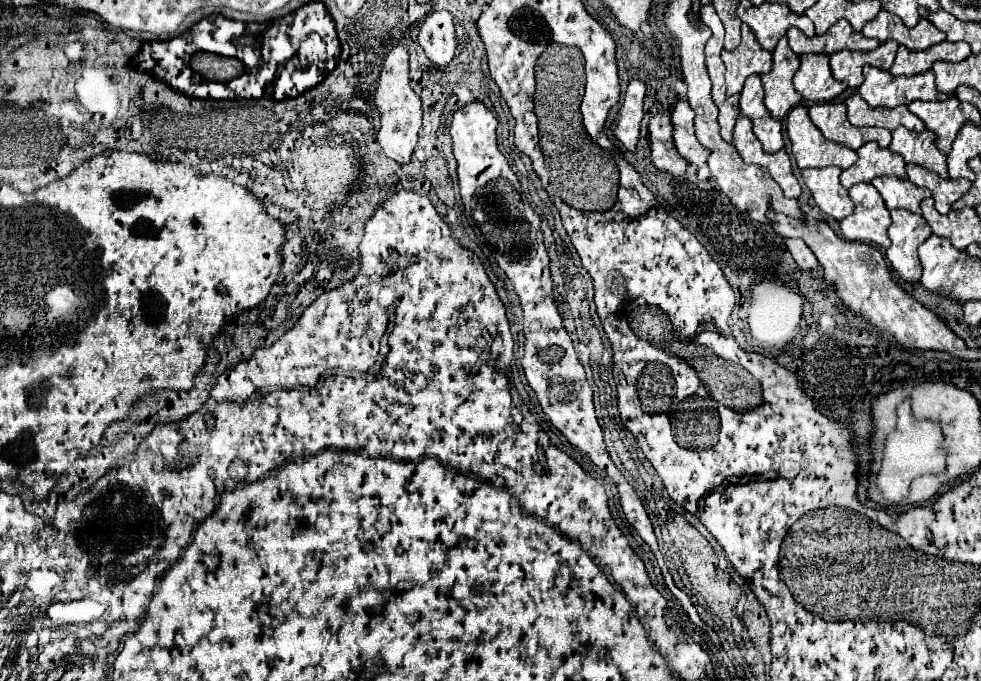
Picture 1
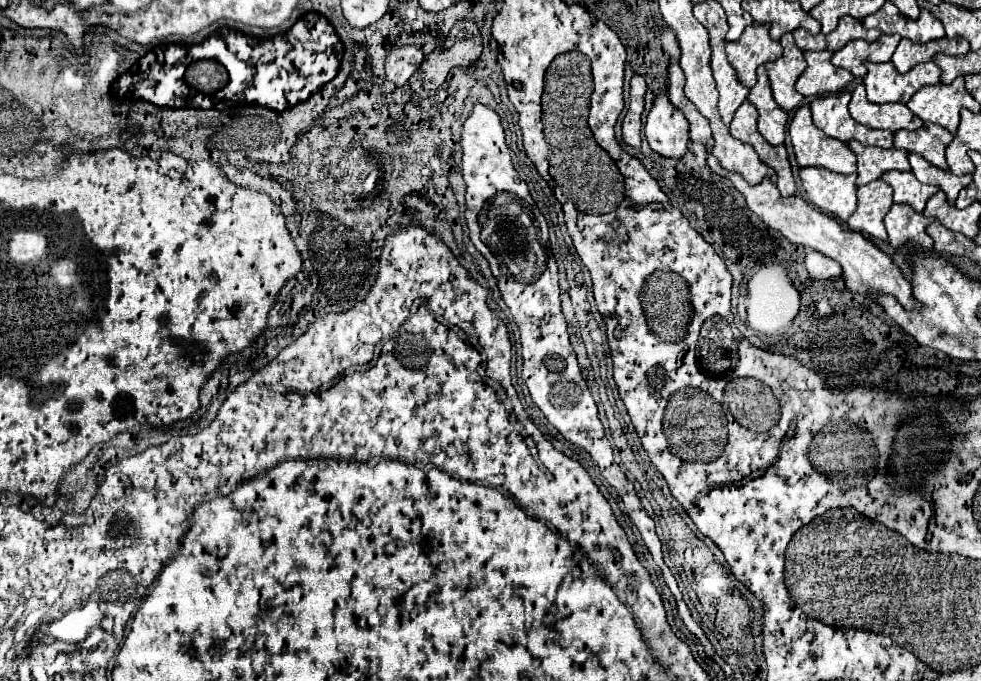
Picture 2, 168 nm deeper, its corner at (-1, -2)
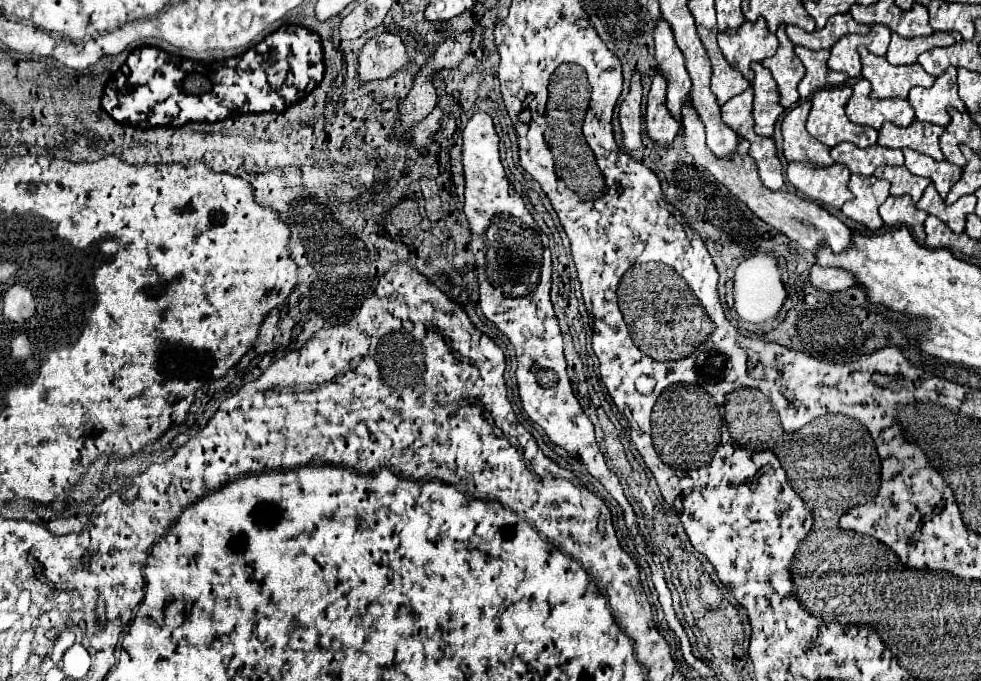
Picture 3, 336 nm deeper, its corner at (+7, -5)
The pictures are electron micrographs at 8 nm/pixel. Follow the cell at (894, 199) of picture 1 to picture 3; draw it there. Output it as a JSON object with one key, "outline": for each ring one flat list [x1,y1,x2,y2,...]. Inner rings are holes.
{"outline":[[885,167,883,179,891,183,891,195,901,197,901,195,911,195,913,203,917,203,925,191,925,187,931,183,925,177,917,177,909,173,905,167]]}

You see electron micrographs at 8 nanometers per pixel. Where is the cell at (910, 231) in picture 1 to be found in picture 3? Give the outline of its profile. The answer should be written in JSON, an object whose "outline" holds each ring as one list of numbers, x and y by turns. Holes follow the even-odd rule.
{"outline":[[889,197,881,207,879,215,883,219,883,225,889,229,895,227,907,227,919,241,925,239,923,221,927,219,925,211,919,211,911,197]]}

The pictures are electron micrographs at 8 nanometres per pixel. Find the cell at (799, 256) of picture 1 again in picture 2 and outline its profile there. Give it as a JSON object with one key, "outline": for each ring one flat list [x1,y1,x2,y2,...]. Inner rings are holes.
{"outline":[[807,250,805,268,813,280,839,280,841,278,841,266,837,266,835,260,815,250]]}

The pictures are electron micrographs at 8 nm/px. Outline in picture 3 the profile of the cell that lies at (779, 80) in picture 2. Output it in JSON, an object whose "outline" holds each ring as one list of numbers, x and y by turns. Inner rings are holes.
{"outline":[[781,25,777,29,777,39,779,39,779,49,773,57,761,61,763,67,767,67,773,75,773,79,777,81,777,89,779,89,779,103,789,109,799,101,799,93,797,93,797,83,803,79,805,75,805,67,799,61,799,57,793,51,793,43,789,41,789,37,785,35,785,27]]}

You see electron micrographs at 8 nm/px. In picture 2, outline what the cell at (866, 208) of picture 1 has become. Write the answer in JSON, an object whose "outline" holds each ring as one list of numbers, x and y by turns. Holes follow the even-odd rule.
{"outline":[[881,180,857,188,859,206,849,216,847,224,851,230,861,232,873,240,887,240,883,216,893,204,893,188]]}

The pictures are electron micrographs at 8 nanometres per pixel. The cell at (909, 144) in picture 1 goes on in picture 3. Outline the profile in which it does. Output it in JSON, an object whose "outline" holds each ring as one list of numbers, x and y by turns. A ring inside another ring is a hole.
{"outline":[[913,121,909,127,897,127,893,123,885,123,879,131,879,145,889,149,901,149,911,147,917,153,929,155,935,161,943,161,943,153,939,149,939,137,945,129,937,127,933,123]]}

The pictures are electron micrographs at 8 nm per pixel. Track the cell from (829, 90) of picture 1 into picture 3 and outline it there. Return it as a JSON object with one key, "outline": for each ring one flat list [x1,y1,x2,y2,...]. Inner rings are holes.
{"outline":[[795,47,795,53,805,65,805,77,801,79,801,83,797,87,799,99,807,99,809,95,813,95,815,91,819,91,823,87,841,85,843,81,847,81,845,73,835,73,835,71,827,69,827,57,829,57,827,49,811,51,805,47]]}

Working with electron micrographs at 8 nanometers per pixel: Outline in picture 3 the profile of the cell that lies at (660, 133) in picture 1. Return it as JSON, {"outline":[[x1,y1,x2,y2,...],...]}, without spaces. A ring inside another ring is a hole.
{"outline":[[655,75,651,83,651,91,647,95,647,113,645,113,645,129,653,143,669,145,677,137,679,123,671,117,665,107,667,101,667,83,663,75]]}

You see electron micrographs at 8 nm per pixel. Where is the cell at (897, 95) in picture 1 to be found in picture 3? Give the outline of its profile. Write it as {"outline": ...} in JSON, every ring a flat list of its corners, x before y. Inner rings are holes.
{"outline":[[859,47,861,63,863,63,863,77,871,83,871,97,873,99,907,99,911,87,933,85,935,77,929,75,919,63,907,67,889,65,885,57,877,57,865,47]]}

